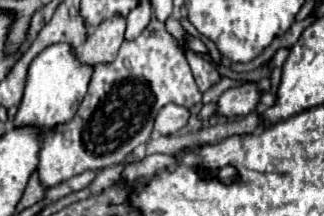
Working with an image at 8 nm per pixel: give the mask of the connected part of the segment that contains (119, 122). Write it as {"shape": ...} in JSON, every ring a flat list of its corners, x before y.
{"shape":[[152,18,136,40,122,44,118,58,112,64,100,64,94,68,88,92,76,116,46,132,38,156,40,184,52,188,84,170,100,170,120,164,150,136,158,108,168,102,190,108,200,104,200,100,202,92,192,78,184,52,164,30,164,22]]}

